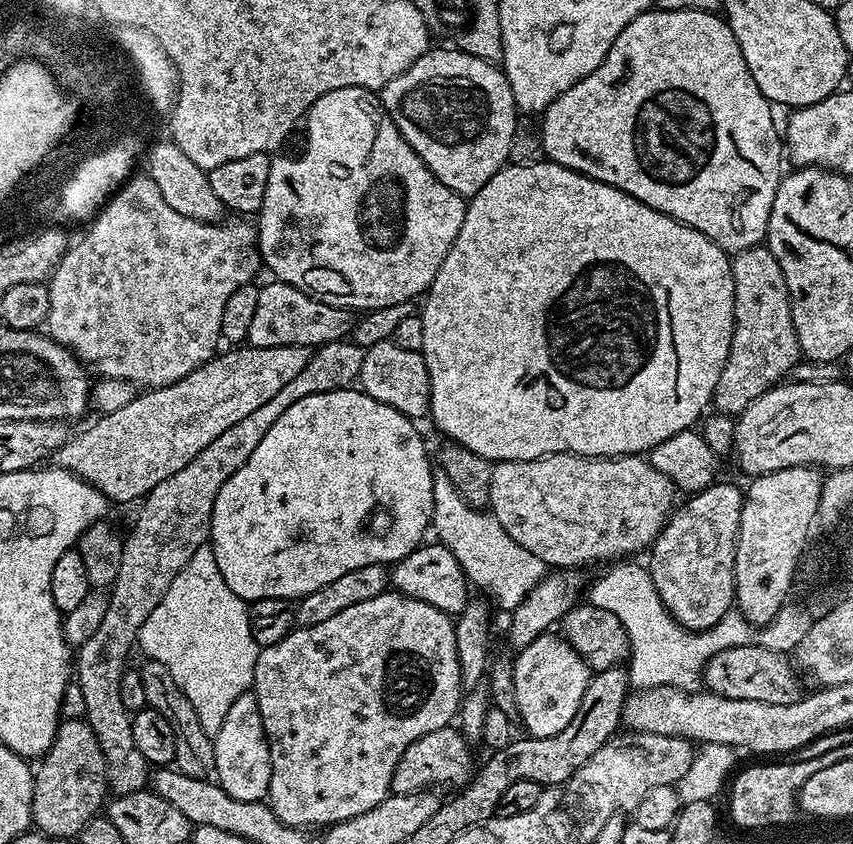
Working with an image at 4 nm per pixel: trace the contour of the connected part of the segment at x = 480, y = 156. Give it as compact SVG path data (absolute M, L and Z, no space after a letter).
M456 46L433 47L422 54L414 66L390 78L390 82L379 89L378 95L402 138L406 138L418 158L426 162L430 174L434 174L442 186L450 186L454 194L465 198L478 194L478 190L482 190L482 186L486 186L486 182L490 182L490 178L494 178L494 174L509 163L510 138L514 138L518 109L514 102L514 90L510 90L503 67L461 52Z

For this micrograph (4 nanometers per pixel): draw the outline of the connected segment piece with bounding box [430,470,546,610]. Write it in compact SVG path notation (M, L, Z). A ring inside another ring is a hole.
M443 470L437 471L432 478L433 490L434 490L434 506L432 507L432 523L430 525L431 531L434 533L436 531L435 539L439 543L444 544L449 550L450 554L454 554L454 558L458 558L458 562L462 566L464 571L464 577L468 579L469 585L475 586L488 590L492 596L491 599L494 601L496 599L496 604L500 608L505 608L505 610L511 610L519 606L526 597L530 594L530 590L534 590L534 586L538 586L538 582L546 574L546 566L540 561L540 559L534 554L530 554L530 550L526 550L526 546L518 546L518 542L514 542L514 538L510 538L510 534L506 534L506 530L502 530L502 526L496 521L495 516L492 515L491 511L488 510L477 510L472 507L472 505L466 502L466 498L462 498L462 494L458 494L458 490L454 486L454 482L450 482L450 478L446 475Z

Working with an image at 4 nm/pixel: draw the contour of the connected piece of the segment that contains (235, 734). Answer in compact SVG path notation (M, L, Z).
M249 690L236 699L226 718L222 722L222 730L212 741L214 746L214 762L216 763L215 783L230 798L238 798L238 802L261 802L270 790L270 746L266 738L266 730L262 726L262 714L258 710L256 693Z

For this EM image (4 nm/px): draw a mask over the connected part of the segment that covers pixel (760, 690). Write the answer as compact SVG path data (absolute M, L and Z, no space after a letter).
M747 644L714 654L714 658L710 658L704 668L702 684L707 691L726 698L738 698L746 702L789 704L799 700L802 695L799 678L801 679L793 661L785 653L766 650L757 644Z

